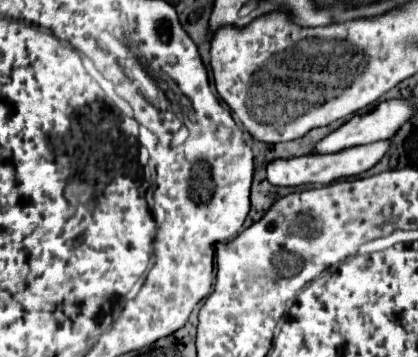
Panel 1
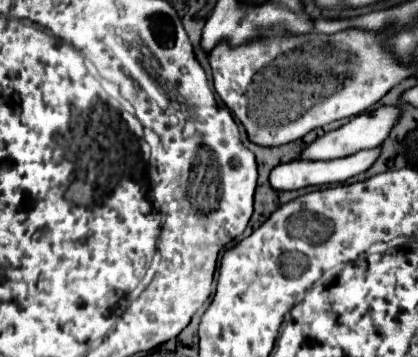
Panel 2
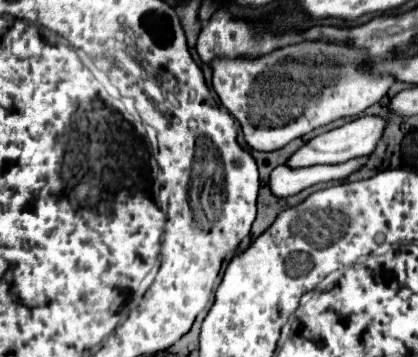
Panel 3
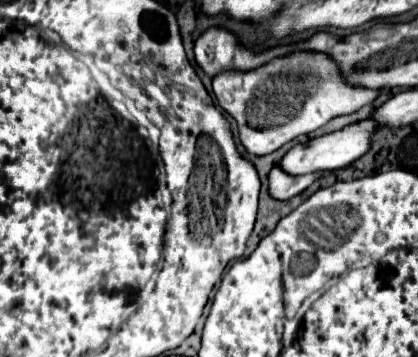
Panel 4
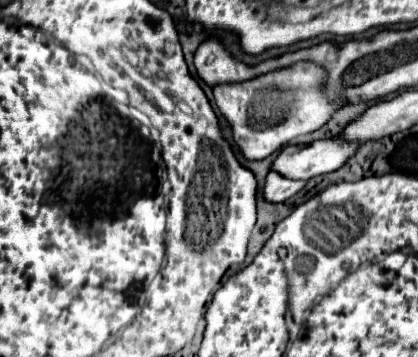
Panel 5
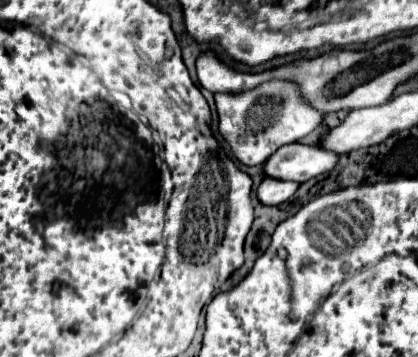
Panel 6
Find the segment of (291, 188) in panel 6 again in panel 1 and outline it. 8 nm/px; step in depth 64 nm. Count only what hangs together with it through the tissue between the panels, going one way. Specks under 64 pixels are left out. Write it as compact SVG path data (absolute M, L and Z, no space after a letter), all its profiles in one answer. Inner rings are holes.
M388 140L382 142L374 142L374 144L366 144L366 146L356 146L356 148L348 148L342 150L338 154L326 154L326 156L298 156L298 158L290 158L290 160L274 160L268 164L266 172L268 172L268 182L274 186L302 186L302 184L330 184L342 178L352 178L358 176L366 170L370 170L390 148Z

